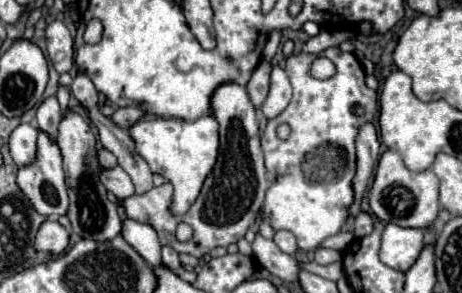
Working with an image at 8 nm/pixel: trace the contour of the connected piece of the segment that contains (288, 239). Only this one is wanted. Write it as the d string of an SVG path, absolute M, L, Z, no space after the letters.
M278 230L278 232L274 234L274 242L276 242L276 246L278 246L284 254L294 256L294 254L296 254L296 250L298 250L294 234L292 234L292 232L288 232L288 230Z

